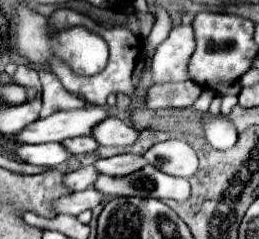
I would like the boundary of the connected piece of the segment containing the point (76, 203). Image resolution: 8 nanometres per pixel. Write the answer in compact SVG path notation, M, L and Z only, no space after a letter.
M85 189L85 191L77 191L71 195L65 195L57 201L53 201L53 213L55 215L79 215L87 209L97 207L103 201L103 195L95 189Z

